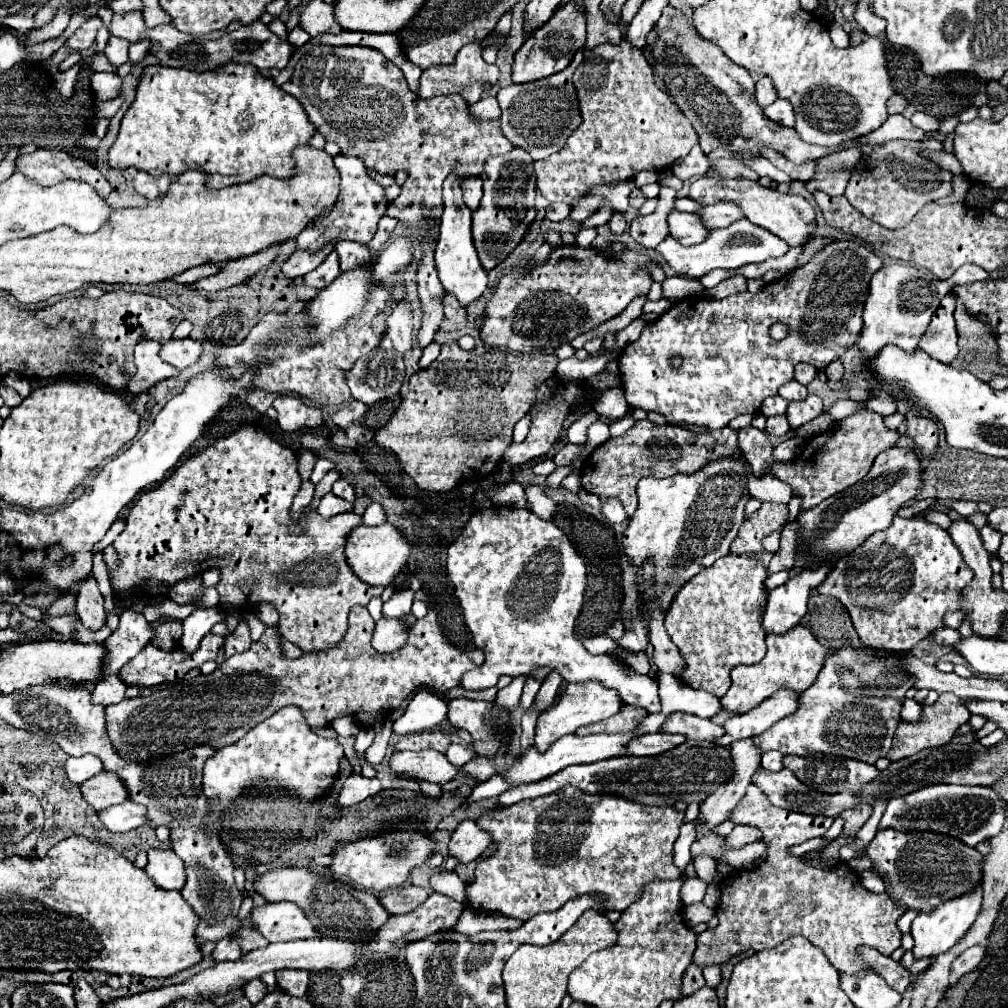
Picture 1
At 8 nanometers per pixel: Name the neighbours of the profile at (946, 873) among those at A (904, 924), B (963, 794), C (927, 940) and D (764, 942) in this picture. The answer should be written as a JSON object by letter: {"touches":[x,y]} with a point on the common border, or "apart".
{"A":{"touches":[912,910]},"B":{"touches":[930,830]},"C":{"touches":[950,899]},"D":{"touches":[894,902]}}

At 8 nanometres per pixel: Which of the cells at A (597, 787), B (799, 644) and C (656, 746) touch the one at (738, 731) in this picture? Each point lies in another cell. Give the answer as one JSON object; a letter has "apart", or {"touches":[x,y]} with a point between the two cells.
{"A":{"touches":[721,744]},"B":{"touches":[770,697]},"C":"apart"}

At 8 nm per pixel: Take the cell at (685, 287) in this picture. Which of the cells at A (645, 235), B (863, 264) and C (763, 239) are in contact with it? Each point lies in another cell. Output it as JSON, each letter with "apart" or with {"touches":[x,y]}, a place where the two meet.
{"A":"apart","B":{"touches":[689,297]},"C":{"touches":[687,277]}}

